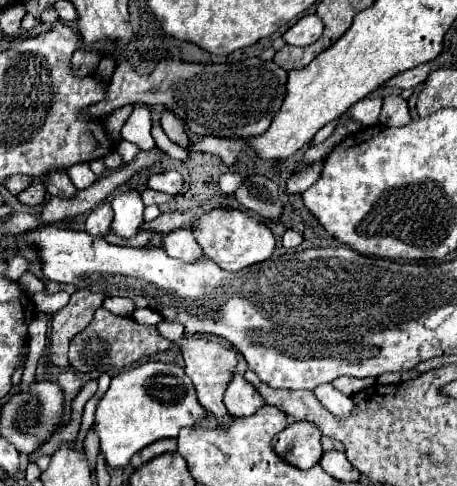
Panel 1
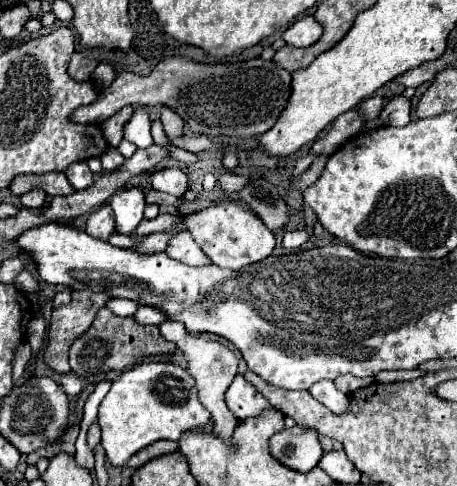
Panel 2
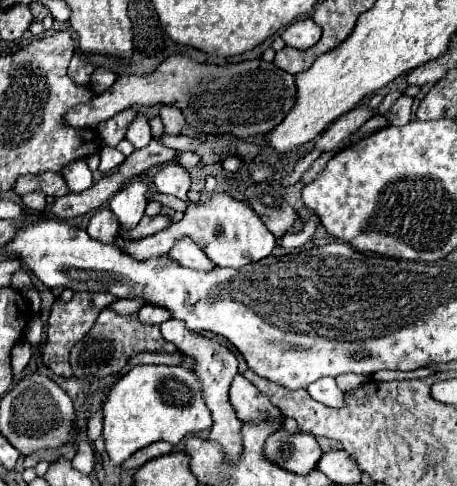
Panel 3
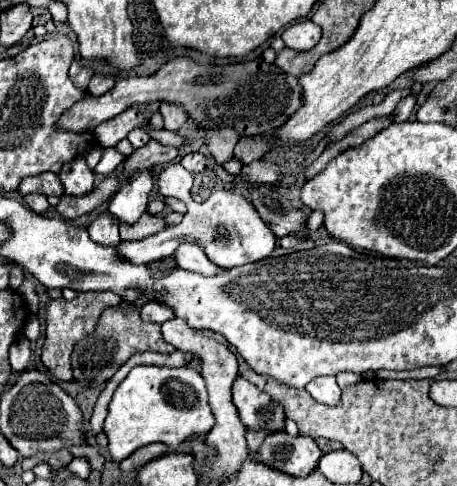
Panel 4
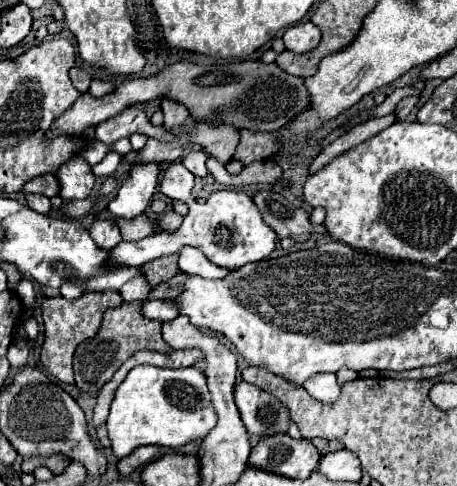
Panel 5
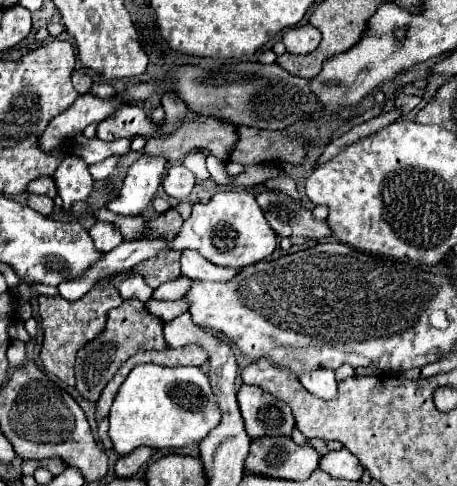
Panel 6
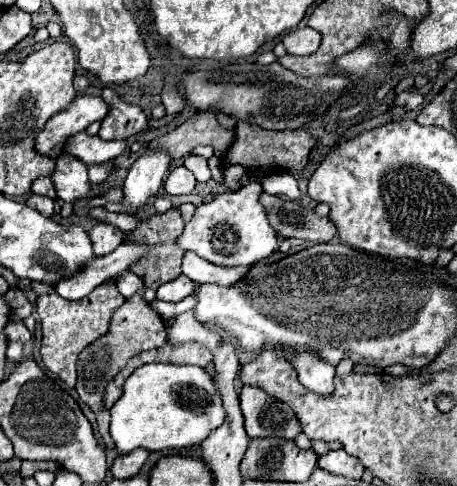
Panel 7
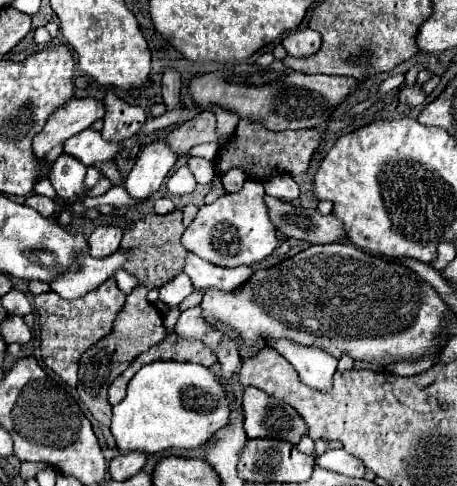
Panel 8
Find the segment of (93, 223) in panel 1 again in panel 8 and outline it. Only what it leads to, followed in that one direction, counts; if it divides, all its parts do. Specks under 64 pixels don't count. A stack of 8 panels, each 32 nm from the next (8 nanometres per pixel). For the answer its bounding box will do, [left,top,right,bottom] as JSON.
[88,226,122,258]

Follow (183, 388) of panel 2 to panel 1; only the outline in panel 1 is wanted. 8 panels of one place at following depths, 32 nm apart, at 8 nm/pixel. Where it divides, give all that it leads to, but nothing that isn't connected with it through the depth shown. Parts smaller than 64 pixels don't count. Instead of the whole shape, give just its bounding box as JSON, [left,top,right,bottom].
[94,362,206,468]

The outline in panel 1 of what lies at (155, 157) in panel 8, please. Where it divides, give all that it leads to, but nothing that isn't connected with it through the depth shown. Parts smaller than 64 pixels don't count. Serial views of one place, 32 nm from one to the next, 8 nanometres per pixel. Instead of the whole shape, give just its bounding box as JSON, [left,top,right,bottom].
[110,190,144,238]

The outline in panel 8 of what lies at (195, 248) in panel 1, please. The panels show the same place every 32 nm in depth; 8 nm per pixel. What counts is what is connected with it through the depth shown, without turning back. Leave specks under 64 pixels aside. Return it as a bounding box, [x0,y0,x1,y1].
[184,252,252,290]

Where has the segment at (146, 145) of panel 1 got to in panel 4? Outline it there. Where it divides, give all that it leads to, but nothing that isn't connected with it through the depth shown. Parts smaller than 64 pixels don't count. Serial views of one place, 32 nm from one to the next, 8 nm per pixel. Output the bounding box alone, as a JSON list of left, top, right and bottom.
[127,127,150,149]

